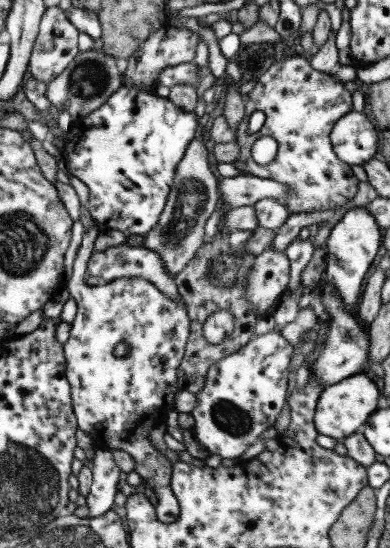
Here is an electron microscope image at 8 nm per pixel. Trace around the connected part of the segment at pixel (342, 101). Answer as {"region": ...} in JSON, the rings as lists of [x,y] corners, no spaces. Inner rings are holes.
{"region":[[[283,52],[278,60],[257,78],[257,83],[249,91],[248,97],[249,100],[245,101],[245,117],[239,123],[239,127],[234,130],[235,142],[241,148],[238,159],[233,162],[235,167],[241,171],[244,169],[255,177],[269,178],[279,183],[285,183],[294,189],[292,197],[283,201],[290,214],[312,212],[319,209],[325,210],[325,208],[339,209],[344,203],[356,197],[360,181],[353,174],[351,166],[337,157],[337,154],[333,151],[330,138],[333,125],[346,113],[354,110],[352,93],[347,90],[344,84],[337,83],[331,73],[313,69],[310,61],[306,58],[293,57]],[[254,111],[263,111],[266,118],[257,133],[249,134],[249,132],[246,132],[249,117]],[[263,136],[273,137],[279,143],[277,157],[267,165],[255,163],[251,153],[255,140]]]}

